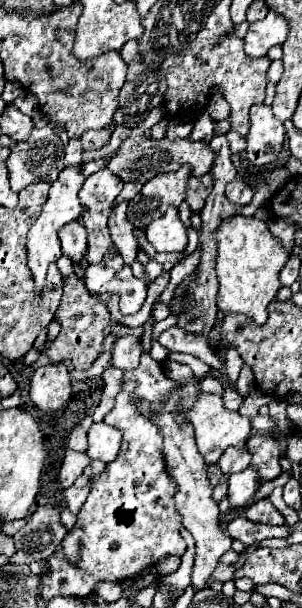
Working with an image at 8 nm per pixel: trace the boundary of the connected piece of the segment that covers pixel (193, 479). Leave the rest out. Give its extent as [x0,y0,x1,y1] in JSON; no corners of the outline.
[153,379,233,591]

